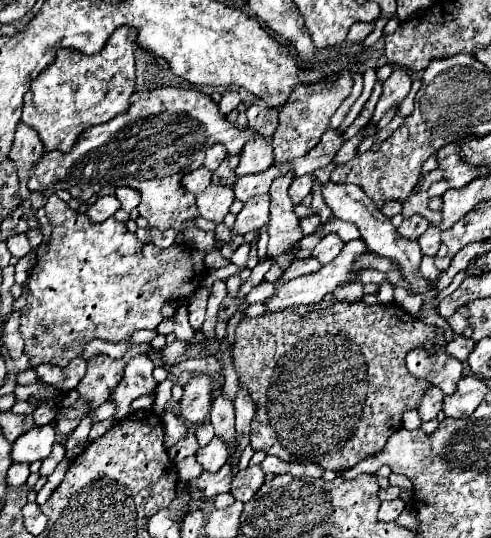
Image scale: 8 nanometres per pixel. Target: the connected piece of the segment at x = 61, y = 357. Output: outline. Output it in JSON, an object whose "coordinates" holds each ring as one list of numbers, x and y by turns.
{"coordinates":[[55,194,48,197,44,207,52,226,50,245,48,253,34,265,26,281,26,307,20,311,20,335,24,339,24,353,30,357,30,367,40,363,66,367,92,339,118,343,128,339,138,329,156,329,156,325,162,321,162,305,166,301,190,297,206,277,204,251,176,245,168,249,144,245,126,229,124,223,116,221,114,217,106,219,104,223,92,223,88,215,70,209]]}

